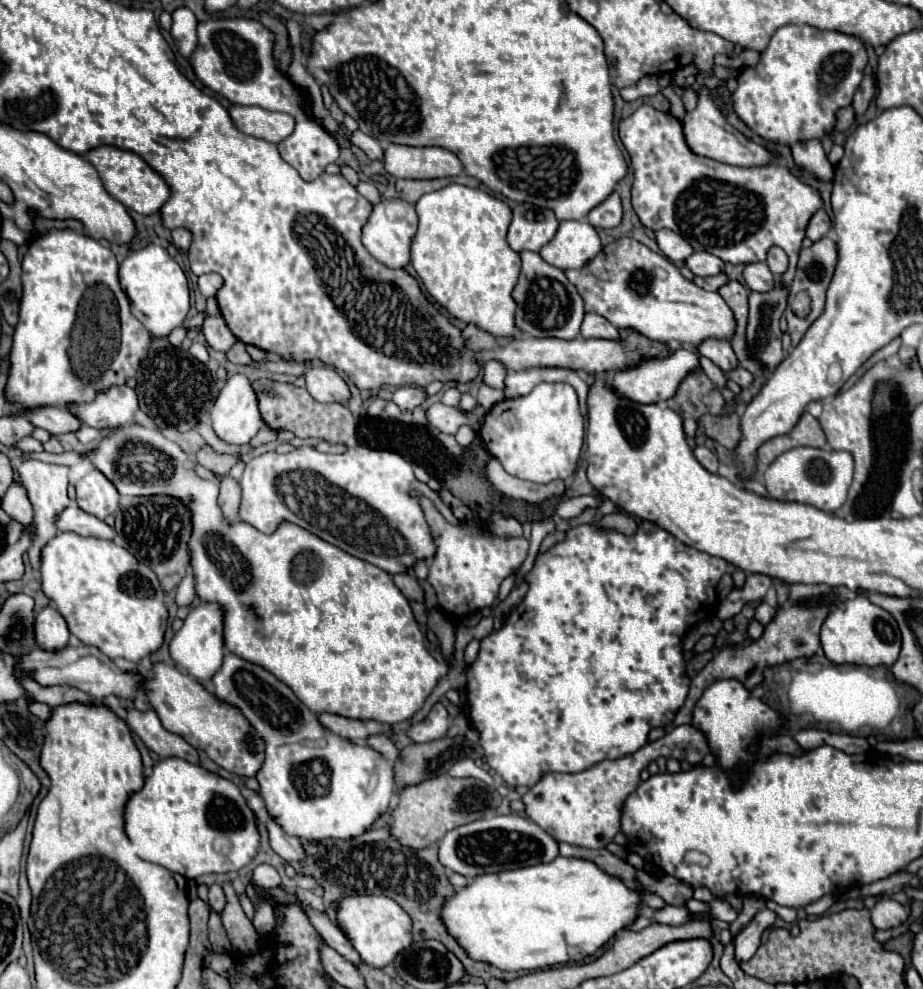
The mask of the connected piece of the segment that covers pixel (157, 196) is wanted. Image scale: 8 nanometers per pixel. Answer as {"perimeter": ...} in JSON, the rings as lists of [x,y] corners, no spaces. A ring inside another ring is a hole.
{"perimeter":[[[97,146],[87,152],[87,160],[99,172],[105,190],[115,200],[123,202],[129,210],[135,210],[139,214],[153,214],[159,212],[159,208],[169,198],[169,186],[165,184],[165,180],[135,152],[121,150],[117,146]]]}

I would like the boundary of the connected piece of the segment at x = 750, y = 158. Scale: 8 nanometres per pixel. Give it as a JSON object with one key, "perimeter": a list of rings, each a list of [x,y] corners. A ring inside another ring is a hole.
{"perimeter":[[[703,86],[701,92],[699,92],[697,108],[693,112],[687,112],[685,118],[681,120],[681,124],[683,124],[685,142],[693,150],[693,154],[707,156],[711,160],[717,160],[717,162],[723,162],[723,164],[731,164],[731,166],[763,166],[763,164],[769,164],[769,160],[771,160],[771,152],[769,150],[765,150],[763,146],[747,140],[743,134],[739,134],[725,120],[725,116],[713,104],[707,86]]]}

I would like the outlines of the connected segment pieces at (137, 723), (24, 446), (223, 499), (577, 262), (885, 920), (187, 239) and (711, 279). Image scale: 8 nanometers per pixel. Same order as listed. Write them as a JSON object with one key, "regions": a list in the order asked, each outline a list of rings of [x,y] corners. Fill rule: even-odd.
{"regions":[[[[127,710],[127,724],[145,742],[145,746],[155,754],[159,754],[161,758],[177,756],[199,766],[197,750],[189,746],[189,742],[185,742],[181,736],[167,732],[153,710],[147,712]]],[[[33,436],[23,438],[21,442],[17,442],[17,448],[23,452],[43,452],[43,444],[39,440],[35,440]]],[[[227,476],[225,480],[221,480],[221,494],[219,494],[217,502],[219,502],[221,510],[223,510],[225,522],[229,522],[229,524],[237,522],[239,500],[241,500],[241,488],[239,488],[237,480],[233,480],[231,476]]],[[[565,220],[559,224],[557,234],[541,248],[541,258],[561,270],[581,268],[593,260],[601,250],[597,230],[589,222]]],[[[881,898],[871,908],[871,920],[875,928],[897,928],[907,920],[907,910],[889,898]]],[[[175,228],[171,236],[173,236],[171,242],[173,242],[177,248],[181,248],[181,250],[187,250],[187,248],[189,248],[189,244],[191,244],[191,232],[189,232],[189,230],[185,230],[185,228]]],[[[717,274],[717,276],[705,276],[705,278],[695,276],[695,278],[693,278],[693,282],[695,282],[697,286],[701,286],[703,290],[717,290],[717,288],[719,288],[719,286],[723,286],[725,282],[729,282],[729,278],[727,278],[725,274]]]]}

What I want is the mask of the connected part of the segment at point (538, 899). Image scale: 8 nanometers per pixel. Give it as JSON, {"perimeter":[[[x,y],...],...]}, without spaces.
{"perimeter":[[[557,856],[547,864],[473,878],[461,892],[445,902],[441,916],[449,934],[457,938],[471,958],[483,960],[501,970],[537,970],[555,964],[579,962],[589,954],[595,954],[619,930],[631,926],[637,920],[641,900],[641,890],[629,888],[619,878],[597,870],[593,862]]]}

